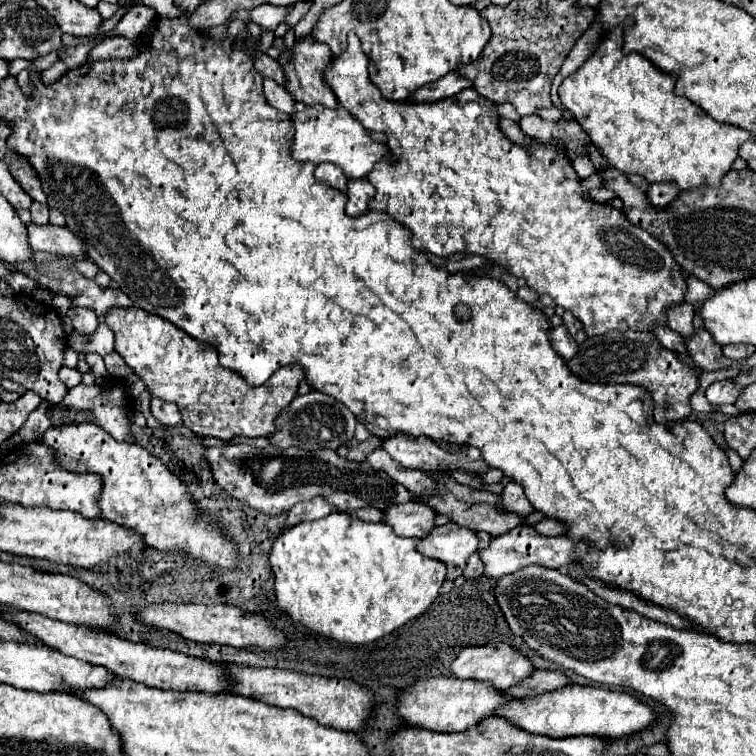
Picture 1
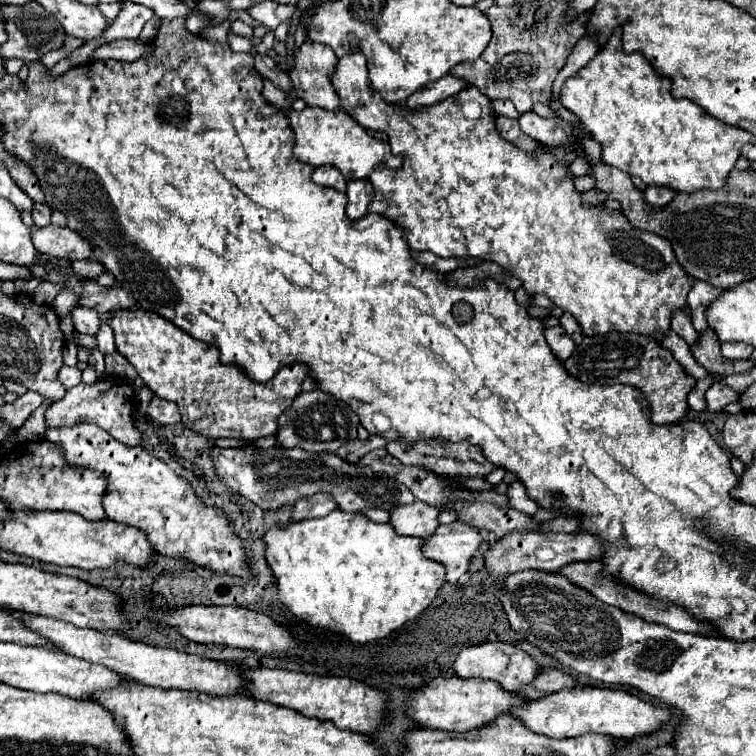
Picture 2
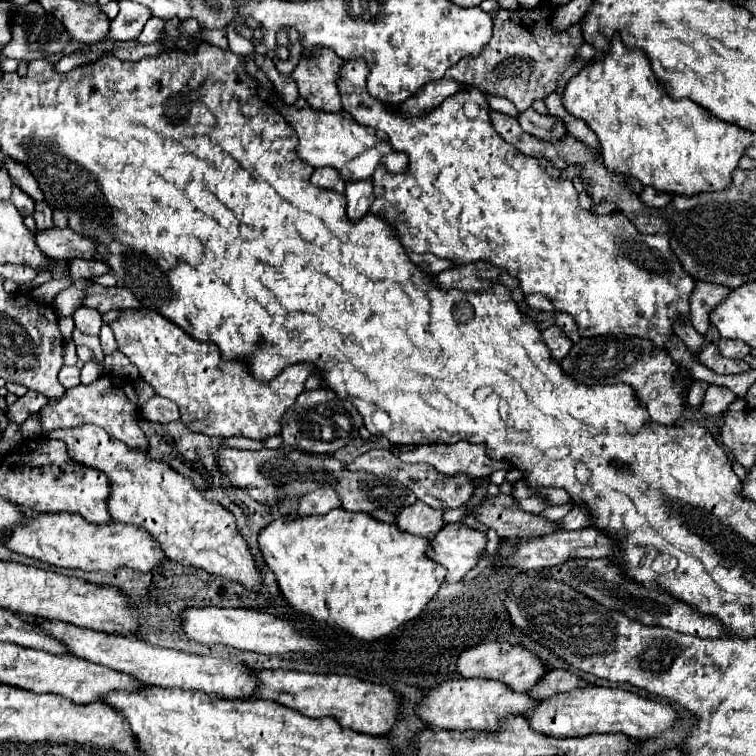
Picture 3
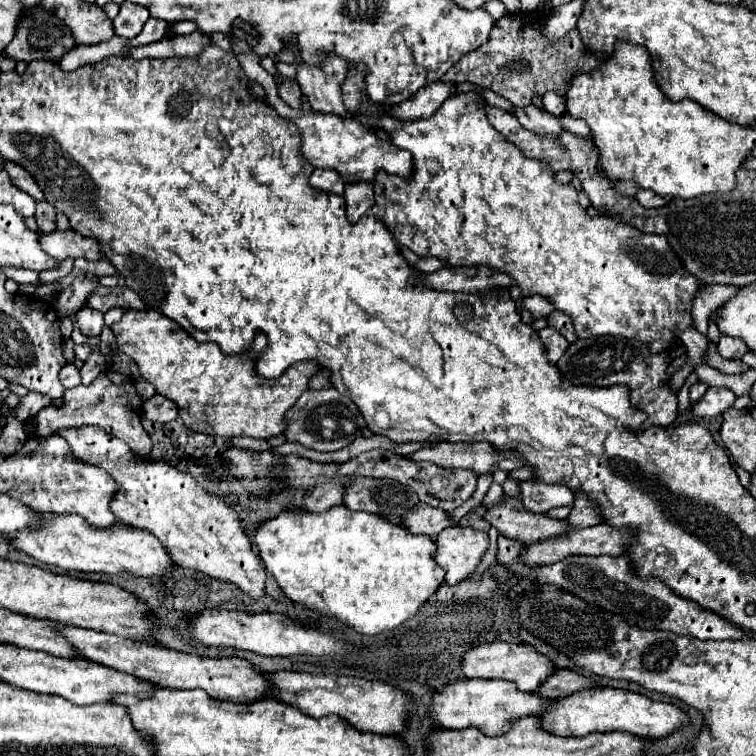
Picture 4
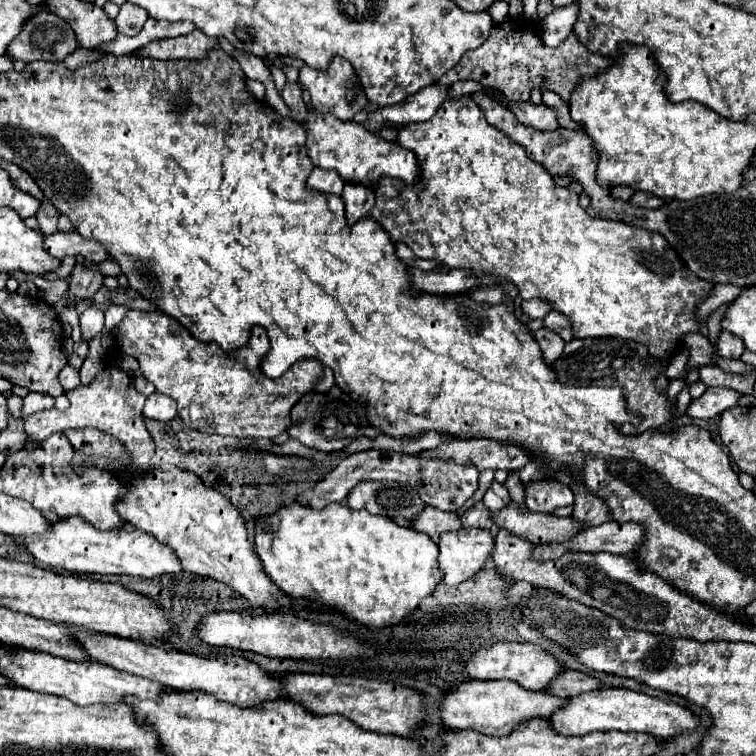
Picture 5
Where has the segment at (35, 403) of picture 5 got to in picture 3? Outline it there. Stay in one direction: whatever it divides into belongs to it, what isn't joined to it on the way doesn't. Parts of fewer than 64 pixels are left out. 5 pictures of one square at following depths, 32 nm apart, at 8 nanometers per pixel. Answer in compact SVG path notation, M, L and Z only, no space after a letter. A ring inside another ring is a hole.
M28 392L22 398L18 398L14 404L8 404L4 408L4 416L6 416L8 422L22 424L28 416L36 414L46 402L48 402L46 396L40 396L38 392Z

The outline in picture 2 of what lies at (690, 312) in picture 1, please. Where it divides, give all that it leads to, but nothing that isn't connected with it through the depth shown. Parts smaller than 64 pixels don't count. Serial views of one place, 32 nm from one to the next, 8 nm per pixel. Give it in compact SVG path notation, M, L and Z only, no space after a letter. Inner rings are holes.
M684 308L684 310L676 310L670 318L670 328L680 334L688 344L692 344L692 340L696 340L696 330L692 326L692 320L690 320L690 308Z

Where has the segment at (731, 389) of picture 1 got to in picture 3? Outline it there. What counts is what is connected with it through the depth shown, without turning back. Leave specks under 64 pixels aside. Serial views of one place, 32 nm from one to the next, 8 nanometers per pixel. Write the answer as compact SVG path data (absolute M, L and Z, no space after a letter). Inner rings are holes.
M710 384L710 388L706 390L706 398L704 398L704 404L702 404L700 412L704 412L704 414L722 414L722 412L726 412L726 408L734 400L736 400L736 394L730 388Z

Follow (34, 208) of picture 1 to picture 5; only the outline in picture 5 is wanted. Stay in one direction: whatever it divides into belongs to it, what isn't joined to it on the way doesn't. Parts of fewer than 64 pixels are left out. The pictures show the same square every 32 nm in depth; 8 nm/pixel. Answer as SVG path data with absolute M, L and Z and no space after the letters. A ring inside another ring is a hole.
M42 202L40 208L38 208L38 212L36 212L36 220L38 220L40 232L44 236L58 232L58 210L52 204Z

